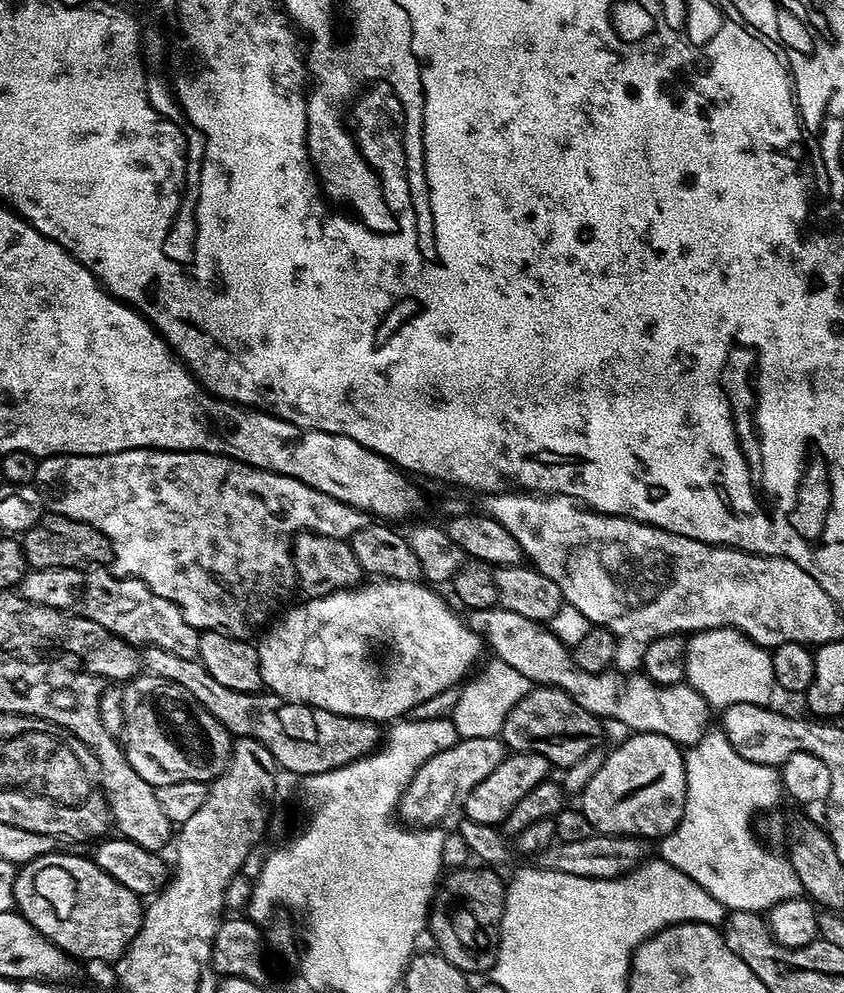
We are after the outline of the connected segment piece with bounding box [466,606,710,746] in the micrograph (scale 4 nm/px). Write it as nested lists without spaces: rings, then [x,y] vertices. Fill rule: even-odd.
[[[502,607],[486,610],[471,610],[466,623],[474,629],[485,645],[492,647],[491,655],[514,666],[533,685],[545,688],[560,688],[578,706],[590,710],[590,714],[612,720],[621,720],[633,733],[653,732],[670,738],[681,746],[694,746],[709,731],[710,709],[702,694],[687,682],[682,684],[656,684],[643,674],[621,675],[619,671],[587,672],[574,655],[573,649],[556,637],[555,632],[541,623],[522,618]],[[624,679],[624,680],[623,680]]]

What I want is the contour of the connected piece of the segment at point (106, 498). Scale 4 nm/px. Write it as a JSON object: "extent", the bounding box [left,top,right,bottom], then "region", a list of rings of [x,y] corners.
{"extent":[35,448,374,640],"region":[[[135,448],[101,456],[65,456],[63,454],[46,456],[37,463],[35,486],[42,494],[44,507],[49,513],[74,518],[78,522],[86,522],[107,540],[112,541],[110,571],[113,576],[141,580],[146,586],[150,586],[150,590],[154,590],[154,594],[162,594],[162,598],[174,602],[174,606],[182,610],[182,618],[186,618],[186,622],[190,622],[190,626],[194,626],[197,630],[221,632],[239,640],[248,640],[255,628],[263,629],[289,603],[287,600],[291,598],[292,591],[294,593],[297,591],[292,540],[298,532],[313,532],[330,538],[351,541],[352,536],[358,534],[358,530],[366,530],[366,526],[374,523],[374,517],[368,512],[363,512],[346,502],[338,502],[338,498],[330,498],[330,494],[322,494],[322,490],[314,490],[289,476],[267,472],[238,462],[234,458],[215,456],[209,452],[171,452],[161,448]]]}

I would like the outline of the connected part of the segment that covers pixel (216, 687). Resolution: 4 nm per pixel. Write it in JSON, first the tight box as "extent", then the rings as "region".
{"extent":[142,646,382,778],"region":[[[148,646],[143,649],[142,664],[151,675],[161,676],[163,680],[190,690],[190,694],[194,694],[194,698],[202,702],[202,706],[206,706],[206,710],[210,710],[210,714],[214,714],[214,718],[218,718],[233,737],[262,742],[262,746],[274,754],[277,765],[283,771],[285,768],[293,772],[297,778],[346,766],[377,751],[382,743],[382,728],[375,720],[334,714],[309,704],[293,704],[271,694],[230,690],[230,686],[222,686],[222,682],[210,678],[199,659],[178,658],[178,654]]]}

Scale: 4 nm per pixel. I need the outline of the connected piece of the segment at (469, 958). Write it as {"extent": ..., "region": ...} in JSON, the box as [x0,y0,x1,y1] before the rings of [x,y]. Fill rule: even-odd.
{"extent":[427,866,506,974],"region":[[[469,866],[449,871],[439,881],[435,889],[428,914],[427,931],[432,931],[436,939],[435,947],[439,955],[453,964],[459,972],[473,974],[472,972],[491,973],[492,967],[496,964],[496,955],[500,949],[500,923],[504,913],[504,889],[506,887],[505,877],[500,877],[499,871],[488,866]]]}

